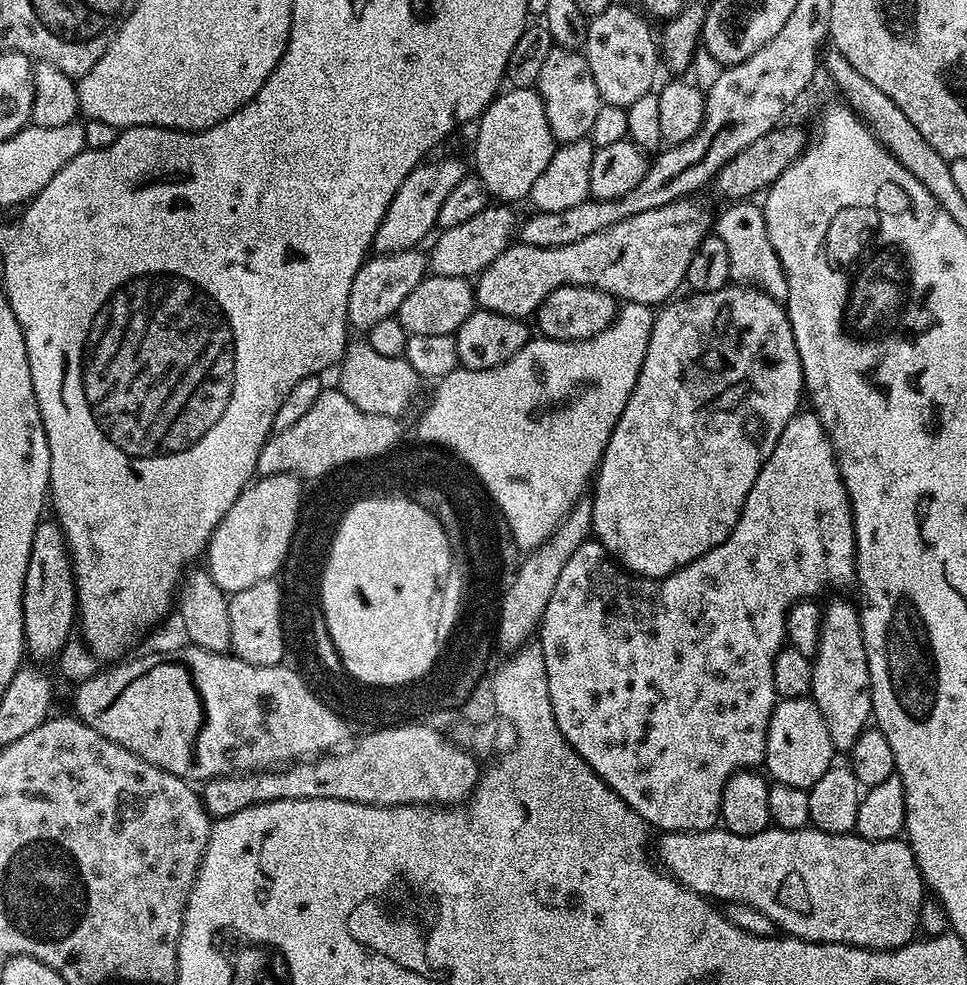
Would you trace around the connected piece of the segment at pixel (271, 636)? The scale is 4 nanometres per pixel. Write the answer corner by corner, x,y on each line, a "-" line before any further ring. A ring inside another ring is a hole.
270,579
258,582
254,586
246,586
246,590
231,593
228,601
232,652
238,659
250,662
254,666
274,666
283,661
286,639
283,624
286,620
282,613
285,611
286,603
284,604
284,596
276,583
275,579

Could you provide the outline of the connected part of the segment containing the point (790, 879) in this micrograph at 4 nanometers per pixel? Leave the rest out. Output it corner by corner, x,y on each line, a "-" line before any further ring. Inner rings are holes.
717,826
711,828
709,832
666,832
659,838
661,840
658,864
667,875
674,877
677,882
686,885
690,890
694,890
699,896
709,897
713,901
724,900
723,902
728,904
749,904
754,909
760,910
762,914
766,914
781,933
795,936
798,940
809,940
815,944
849,944
852,948
872,948
876,952
890,952
893,948
900,948
903,944
911,944
917,935
920,926
920,907
926,899
926,889
907,839
867,840
855,834
847,836
826,834
811,826
798,830
782,830
769,826
764,832
753,836
734,834
723,826

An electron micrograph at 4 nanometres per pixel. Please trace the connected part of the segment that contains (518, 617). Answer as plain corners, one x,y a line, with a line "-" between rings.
581,498
566,514
564,521
554,530
554,534
550,534
546,540
521,559
507,591
503,619
494,625
495,643
499,647
501,644
506,650
505,653
511,654
517,648
524,647
529,638
537,635
540,620
554,594
554,586
562,574
562,566
566,566
570,554
574,554
574,550
578,550
578,546
582,546
584,541
589,539
591,531
592,501

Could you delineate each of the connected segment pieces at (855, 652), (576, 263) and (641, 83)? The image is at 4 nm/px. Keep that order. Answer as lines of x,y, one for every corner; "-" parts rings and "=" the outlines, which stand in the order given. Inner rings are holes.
832,600
820,617
820,641
812,660
810,699
818,706
830,733
830,742
837,753
851,753
854,742
869,727
872,715
872,683
870,666
860,633
860,614
855,603
=
685,198
658,206
658,210
646,210
646,214
634,214
634,218
614,222
614,226
598,230
598,234
590,234
570,246
539,248
513,242
506,251
498,254
498,258
494,258
494,262
490,262
490,266
486,266
486,270
475,277
476,303
485,312
528,318
538,311
551,292
567,284
577,284
602,290
620,302
660,306
671,301
679,293
676,291
680,284
682,288
687,281
690,258
694,258
694,250
698,250
705,236
709,235
713,224
714,212
706,205
699,204
696,198
=
620,2
606,6
602,14
587,21
587,32
582,45
601,101
610,106
618,106
621,110
638,102
642,94
653,91
652,83
656,80
656,71
661,71
662,68
657,37
654,32
652,36
652,28
647,24
649,21
633,8
627,8

